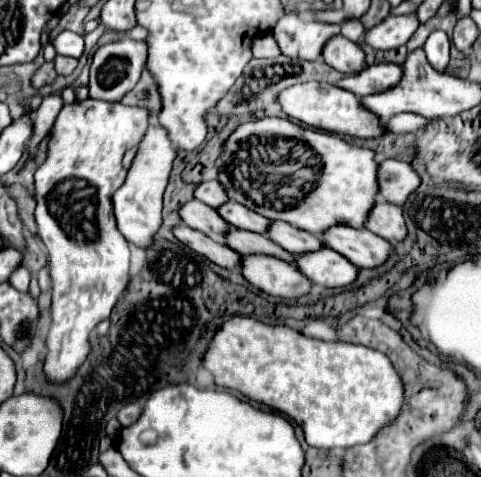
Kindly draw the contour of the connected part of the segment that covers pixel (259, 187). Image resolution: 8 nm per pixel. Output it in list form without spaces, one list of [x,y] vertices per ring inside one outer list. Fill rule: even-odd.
[[[255,121],[239,125],[225,143],[225,147],[227,151],[219,159],[219,181],[223,183],[231,201],[249,207],[271,221],[287,221],[313,235],[323,235],[323,229],[341,223],[355,229],[365,227],[367,213],[371,213],[371,205],[375,205],[379,193],[379,163],[375,161],[375,153],[371,149],[355,147],[335,133],[317,131],[293,123],[285,123],[283,133],[255,135]]]

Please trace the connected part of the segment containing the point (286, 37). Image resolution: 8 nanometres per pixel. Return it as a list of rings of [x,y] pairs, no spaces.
[[[285,15],[271,29],[271,35],[279,43],[283,55],[303,57],[305,61],[321,59],[323,45],[340,33],[339,25],[327,25],[319,21],[303,21],[299,15]]]

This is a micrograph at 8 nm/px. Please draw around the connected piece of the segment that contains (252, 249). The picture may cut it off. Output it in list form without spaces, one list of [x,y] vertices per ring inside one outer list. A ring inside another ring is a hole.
[[[233,229],[227,237],[225,243],[229,247],[233,247],[235,251],[239,251],[241,255],[271,255],[277,257],[281,261],[287,263],[295,263],[295,253],[287,253],[287,249],[279,249],[279,245],[275,245],[269,237],[253,233],[253,231],[243,231],[243,229]]]

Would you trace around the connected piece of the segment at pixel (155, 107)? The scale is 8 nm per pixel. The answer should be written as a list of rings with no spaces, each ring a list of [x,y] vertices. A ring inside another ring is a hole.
[[[147,65],[143,67],[143,75],[139,79],[139,83],[135,85],[135,89],[131,89],[121,103],[125,105],[137,105],[149,111],[149,115],[157,115],[161,109],[161,97],[159,97],[159,87],[155,85],[155,77],[151,75],[151,71],[147,69]]]

